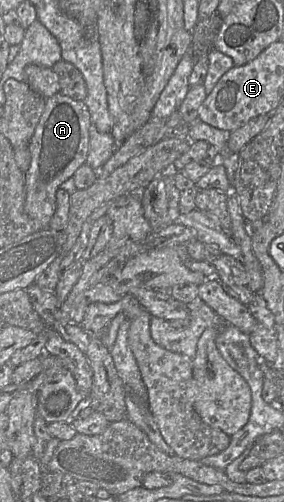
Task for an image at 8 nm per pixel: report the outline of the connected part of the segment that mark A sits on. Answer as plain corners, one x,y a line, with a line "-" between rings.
60,92
46,99
44,112
28,144
31,162
25,176
24,210
38,229
48,228
56,210
56,192
60,185
73,178
75,171
86,162
89,151
91,117
83,101

